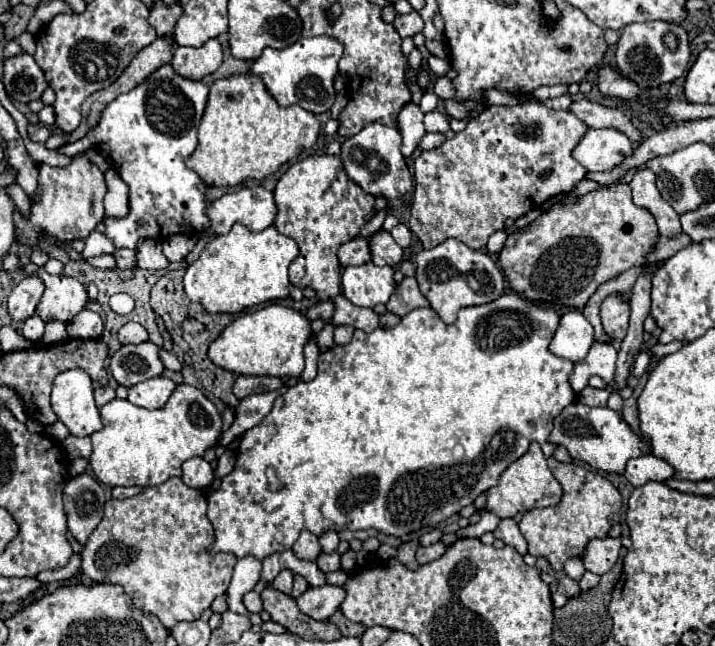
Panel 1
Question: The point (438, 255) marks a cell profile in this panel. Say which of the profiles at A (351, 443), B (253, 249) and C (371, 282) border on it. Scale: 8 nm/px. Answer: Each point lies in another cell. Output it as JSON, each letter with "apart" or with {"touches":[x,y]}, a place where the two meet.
{"A":{"touches":[461,308]},"B":"apart","C":"apart"}

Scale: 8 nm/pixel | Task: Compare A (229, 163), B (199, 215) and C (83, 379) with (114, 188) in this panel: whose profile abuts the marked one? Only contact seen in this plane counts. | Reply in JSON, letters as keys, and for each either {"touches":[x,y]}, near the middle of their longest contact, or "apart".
{"A":"apart","B":{"touches":[128,194]},"C":"apart"}

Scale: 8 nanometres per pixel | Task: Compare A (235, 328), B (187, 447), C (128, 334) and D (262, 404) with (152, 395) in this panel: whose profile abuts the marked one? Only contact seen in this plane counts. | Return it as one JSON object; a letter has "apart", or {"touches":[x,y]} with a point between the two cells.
{"A":"apart","B":{"touches":[152,408]},"C":"apart","D":"apart"}

